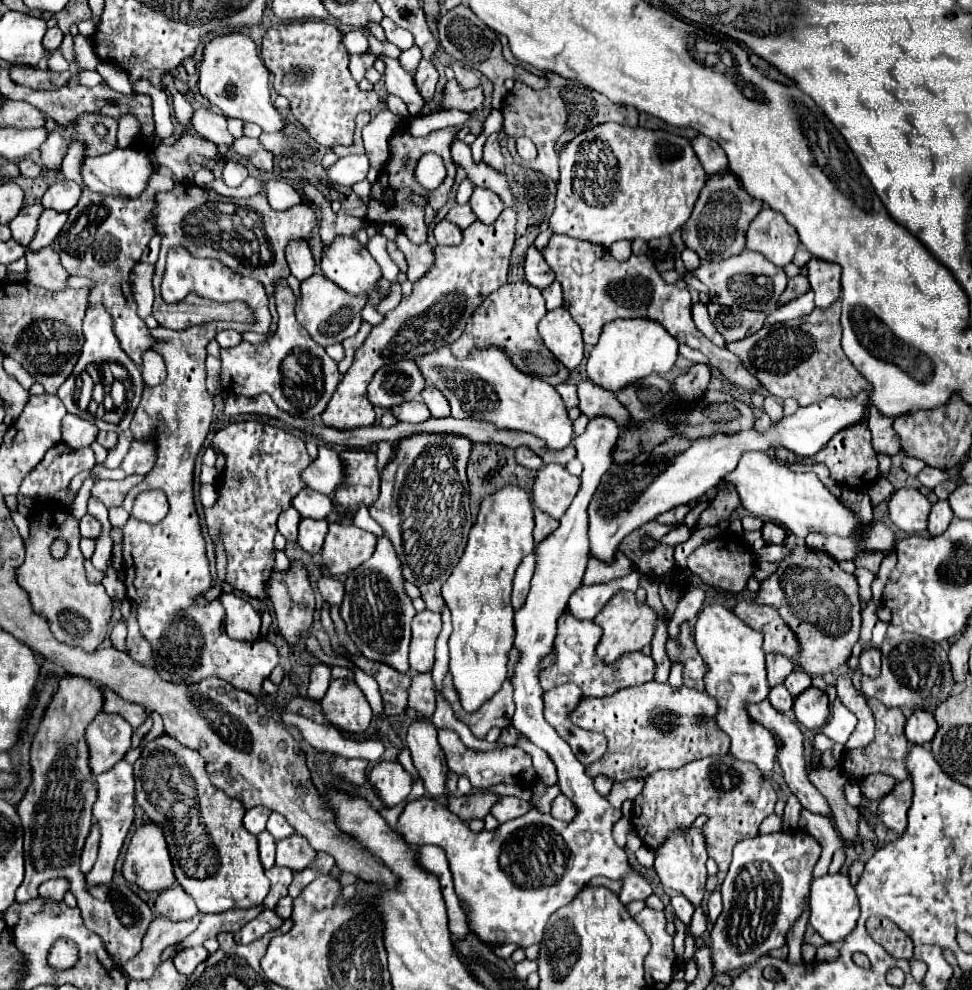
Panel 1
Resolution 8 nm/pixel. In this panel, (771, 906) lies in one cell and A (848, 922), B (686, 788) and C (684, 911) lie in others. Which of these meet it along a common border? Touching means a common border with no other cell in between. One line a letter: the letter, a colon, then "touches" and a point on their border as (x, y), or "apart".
A: touches (809, 888)
B: touches (734, 847)
C: apart

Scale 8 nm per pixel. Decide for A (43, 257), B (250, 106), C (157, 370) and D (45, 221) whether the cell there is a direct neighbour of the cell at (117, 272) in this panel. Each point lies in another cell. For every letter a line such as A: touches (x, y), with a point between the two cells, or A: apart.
A: touches (59, 260)
B: apart
C: touches (141, 356)
D: touches (58, 233)

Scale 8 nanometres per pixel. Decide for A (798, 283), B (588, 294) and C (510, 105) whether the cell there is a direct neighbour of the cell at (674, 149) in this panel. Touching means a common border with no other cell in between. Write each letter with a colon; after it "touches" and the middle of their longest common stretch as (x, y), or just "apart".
A: apart
B: touches (581, 239)
C: touches (587, 130)

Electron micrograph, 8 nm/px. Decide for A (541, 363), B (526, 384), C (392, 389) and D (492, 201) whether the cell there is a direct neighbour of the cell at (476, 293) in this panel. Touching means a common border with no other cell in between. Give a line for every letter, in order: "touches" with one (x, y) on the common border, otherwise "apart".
A: touches (474, 312)
B: touches (432, 351)
C: touches (374, 373)
D: touches (493, 222)

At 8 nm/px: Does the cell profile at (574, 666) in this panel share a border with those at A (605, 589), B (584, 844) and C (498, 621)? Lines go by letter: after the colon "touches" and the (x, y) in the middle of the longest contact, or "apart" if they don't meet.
A: touches (577, 618)
B: touches (556, 631)
C: apart

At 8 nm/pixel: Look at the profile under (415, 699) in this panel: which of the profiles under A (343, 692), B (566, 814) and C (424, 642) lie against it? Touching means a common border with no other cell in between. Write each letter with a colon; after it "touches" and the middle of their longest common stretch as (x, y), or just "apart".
A: apart
B: apart
C: touches (421, 673)

